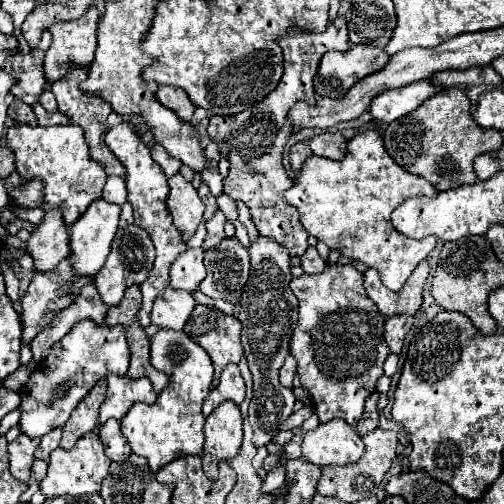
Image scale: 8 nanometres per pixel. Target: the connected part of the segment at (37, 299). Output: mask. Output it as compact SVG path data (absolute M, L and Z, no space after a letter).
M65 258L53 272L43 272L43 274L37 272L21 300L21 318L23 318L21 342L29 344L35 338L35 334L41 332L53 320L53 316L57 316L63 308L67 308L75 300L79 290L89 282L91 282L91 278L79 278L73 274L69 258Z

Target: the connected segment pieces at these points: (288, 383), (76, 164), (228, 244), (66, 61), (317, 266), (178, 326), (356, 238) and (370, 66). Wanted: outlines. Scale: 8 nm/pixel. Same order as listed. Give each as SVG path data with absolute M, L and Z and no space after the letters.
M287 356L287 358L285 358L285 364L283 364L281 370L279 370L279 382L281 382L285 388L293 388L295 370L297 370L297 360L293 360L293 356Z
M17 124L7 130L7 146L15 154L15 170L17 174L29 180L41 180L43 186L43 210L61 210L63 220L71 226L93 200L101 198L107 174L101 164L93 162L85 144L83 128L69 124L69 126L49 126L49 128L29 128L27 124Z
M225 238L217 248L205 252L205 268L207 276L199 290L209 298L237 304L249 278L247 250L235 238Z
M99 2L97 6L91 6L87 10L87 14L83 18L79 18L79 20L59 22L59 24L49 26L49 32L53 34L53 42L51 42L49 50L45 52L45 62L43 62L43 72L45 72L45 78L47 78L49 84L65 78L67 72L73 66L85 68L85 66L89 66L93 62L93 52L95 52L95 46L97 46L97 24L99 24L103 6L105 4Z
M307 248L307 252L301 256L301 268L305 274L319 274L325 270L325 260L315 248Z
M165 288L151 310L151 322L167 330L183 330L189 314L195 308L195 300L189 292Z
M367 130L357 134L353 140L349 140L349 148L343 160L325 160L323 156L311 156L297 178L297 182L285 192L285 200L293 204L299 210L299 220L305 226L305 230L315 236L317 240L325 242L331 250L337 250L341 256L355 258L369 268L375 268L381 274L381 282L393 290L399 292L407 278L413 274L417 264L429 256L429 252L435 248L437 238L427 236L425 240L411 240L407 236L401 236L391 226L391 212L407 198L411 196L437 196L437 190L421 176L405 172L401 166L397 166L387 150L383 148L383 138L375 130Z
M369 44L351 46L347 52L327 52L315 76L315 92L329 98L343 96L365 76L385 68L387 62L389 56L383 48Z

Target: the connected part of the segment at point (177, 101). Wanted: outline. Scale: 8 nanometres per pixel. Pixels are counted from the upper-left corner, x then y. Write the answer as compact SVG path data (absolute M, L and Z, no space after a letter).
M159 86L157 90L157 100L171 108L183 122L191 122L191 116L195 112L193 102L189 100L189 96L185 96L185 92L181 88L173 88L173 86Z

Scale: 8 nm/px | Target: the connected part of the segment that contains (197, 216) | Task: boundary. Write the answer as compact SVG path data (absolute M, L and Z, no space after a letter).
M181 174L169 178L169 188L171 192L167 198L167 206L173 216L173 226L183 234L183 240L187 242L201 224L205 206L201 204L197 190L189 182L185 182Z

